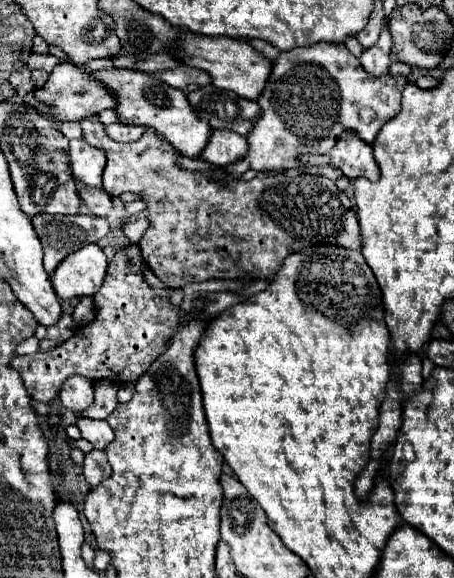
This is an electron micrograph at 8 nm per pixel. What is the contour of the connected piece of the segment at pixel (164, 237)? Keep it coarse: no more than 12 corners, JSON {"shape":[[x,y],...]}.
{"shape":[[154,129],[82,139],[142,195],[166,287],[272,279],[316,243],[362,251],[352,201],[302,173],[190,173]]}

